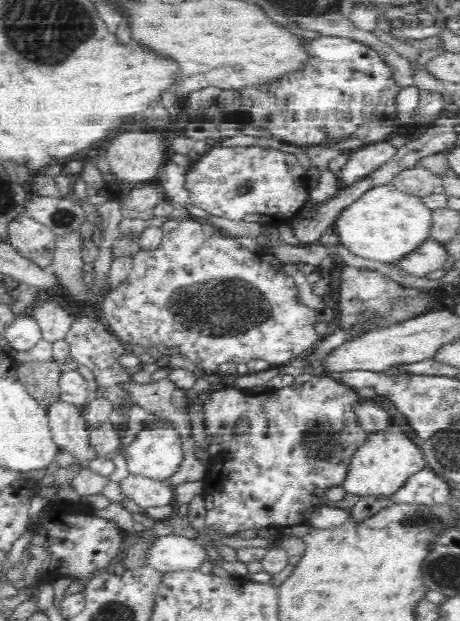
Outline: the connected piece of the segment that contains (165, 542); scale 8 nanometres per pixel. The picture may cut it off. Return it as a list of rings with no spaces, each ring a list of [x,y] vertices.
[[[182,535],[158,537],[147,563],[164,572],[197,571],[209,561],[209,551],[196,538]]]

